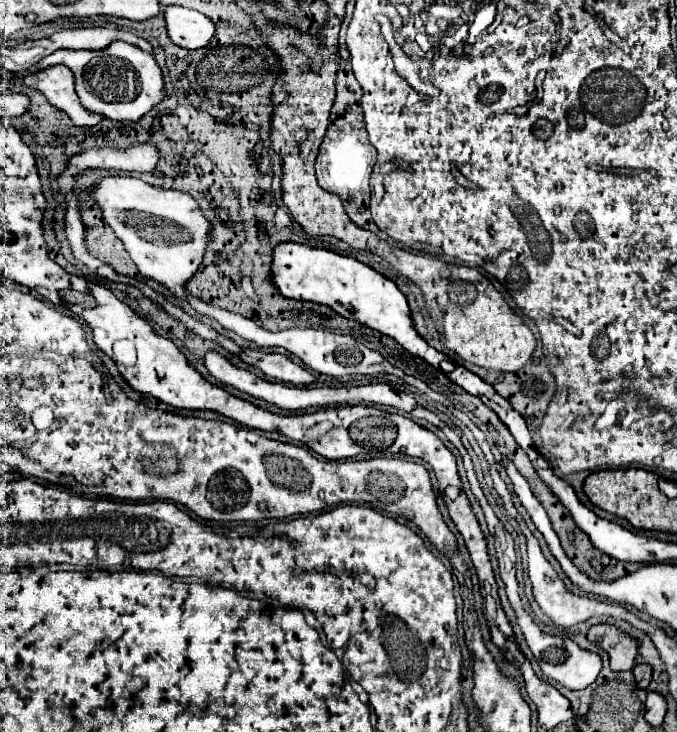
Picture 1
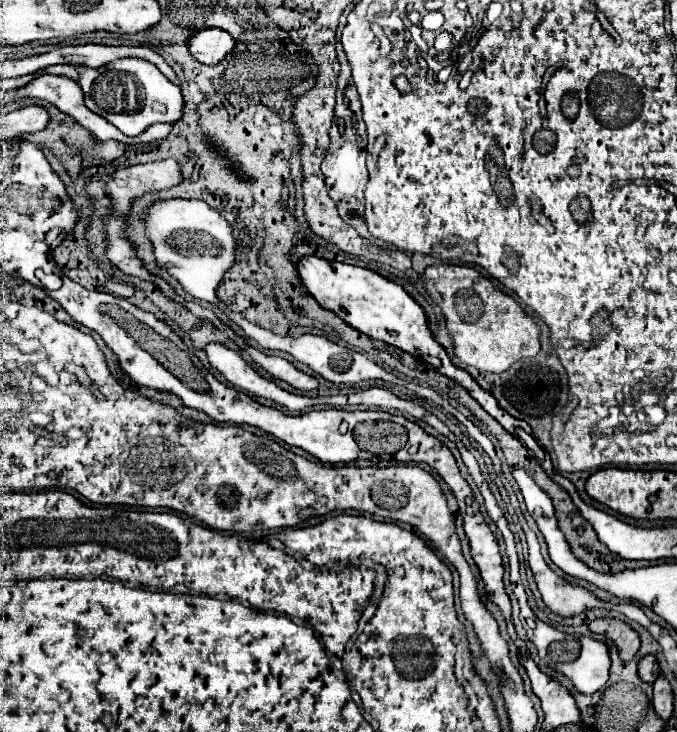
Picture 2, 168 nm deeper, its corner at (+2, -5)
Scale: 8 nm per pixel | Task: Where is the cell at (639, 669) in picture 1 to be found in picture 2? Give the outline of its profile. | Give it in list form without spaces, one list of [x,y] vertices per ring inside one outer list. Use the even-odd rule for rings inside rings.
[[[644,655],[638,661],[638,675],[646,683],[654,683],[656,681],[656,677],[660,675],[660,665],[658,665],[658,661],[656,661],[654,655]]]

